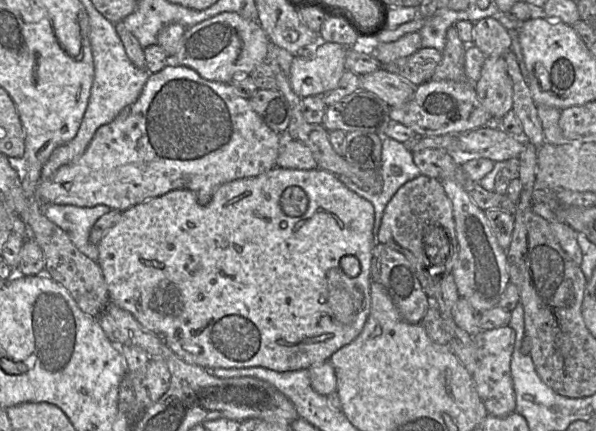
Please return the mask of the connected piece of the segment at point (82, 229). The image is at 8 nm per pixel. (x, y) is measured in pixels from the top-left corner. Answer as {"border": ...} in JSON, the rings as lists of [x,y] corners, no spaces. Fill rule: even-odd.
{"border":[[[54,203],[42,205],[45,217],[65,231],[80,252],[97,262],[98,246],[90,242],[89,235],[95,222],[110,208],[103,204],[93,207]]]}

